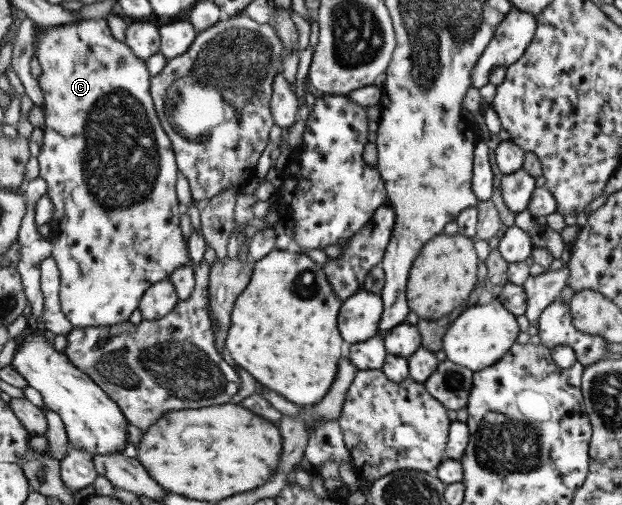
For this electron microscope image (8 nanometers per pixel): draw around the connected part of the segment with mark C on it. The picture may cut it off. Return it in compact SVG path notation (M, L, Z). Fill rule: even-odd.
M105 18L84 19L75 23L58 26L41 26L36 23L36 28L44 29L36 42L36 54L42 73L39 76L39 85L44 91L45 127L44 141L38 155L38 165L35 172L48 183L47 195L55 206L53 219L49 222L50 239L54 243L53 257L58 263L61 272L61 307L70 323L74 327L102 327L115 326L126 323L130 316L139 309L144 293L157 282L168 280L169 276L180 266L192 265L190 246L184 241L182 228L180 228L180 215L183 207L176 196L176 182L180 176L177 162L177 153L171 135L164 130L155 101L151 95L151 71L147 61L135 55L135 52L115 37L111 26Z

